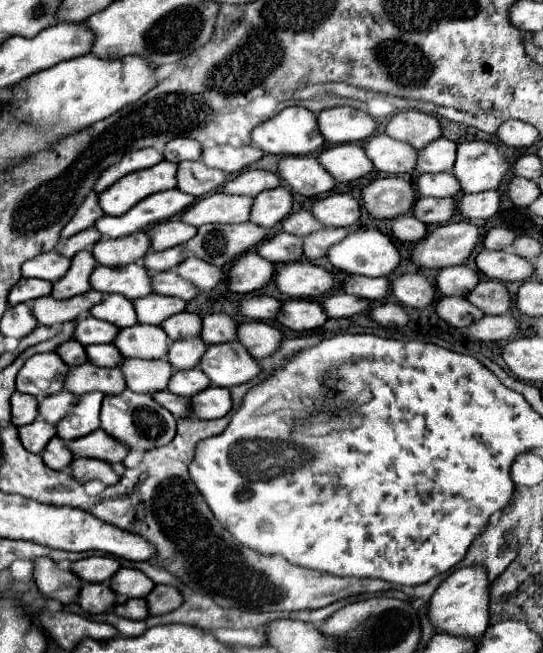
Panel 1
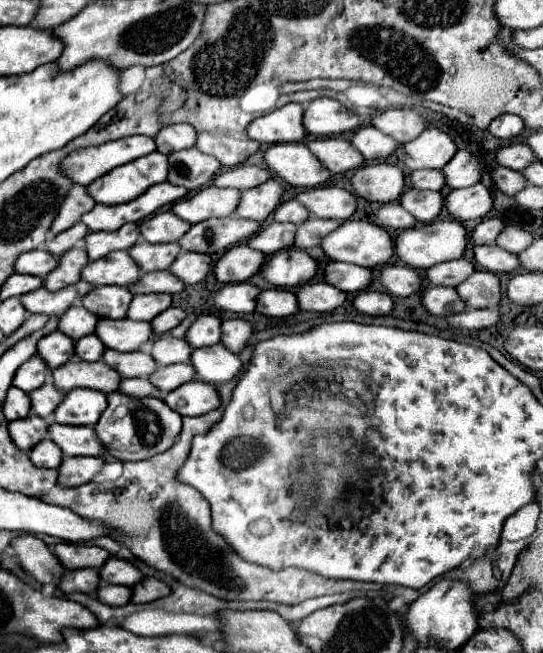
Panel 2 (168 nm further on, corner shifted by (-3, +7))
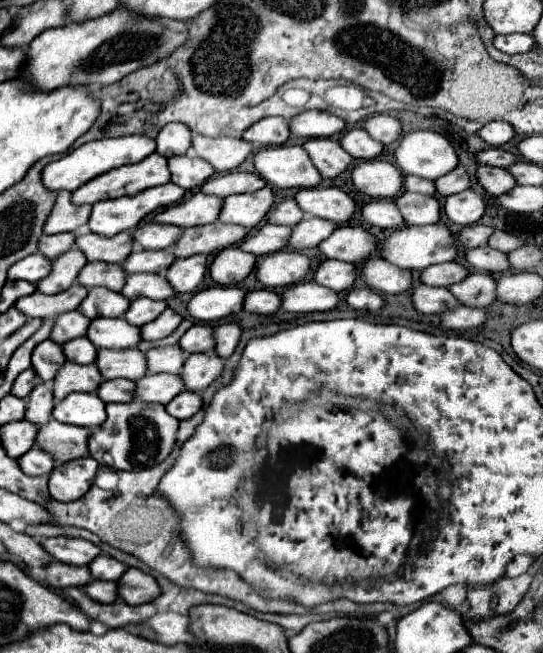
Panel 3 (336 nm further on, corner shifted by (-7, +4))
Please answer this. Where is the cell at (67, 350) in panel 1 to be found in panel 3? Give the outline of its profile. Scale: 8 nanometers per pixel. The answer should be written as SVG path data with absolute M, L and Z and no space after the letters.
M52 340L40 342L38 348L32 352L32 368L42 380L52 380L64 362L66 356L62 352L62 346L54 344Z

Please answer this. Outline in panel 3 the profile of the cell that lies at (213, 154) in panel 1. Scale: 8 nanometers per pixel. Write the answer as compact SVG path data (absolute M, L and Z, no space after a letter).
M196 136L192 140L192 150L198 158L210 160L210 164L218 172L228 172L248 158L248 154L252 152L252 144L242 138Z

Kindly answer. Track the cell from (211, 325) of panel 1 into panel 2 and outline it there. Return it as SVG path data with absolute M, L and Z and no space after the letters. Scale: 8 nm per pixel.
M200 315L186 331L186 341L192 349L208 347L220 341L220 319L216 315Z

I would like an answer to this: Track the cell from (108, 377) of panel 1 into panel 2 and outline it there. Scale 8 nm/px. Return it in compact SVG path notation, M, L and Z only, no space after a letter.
M72 359L72 361L56 367L52 371L52 377L54 377L56 389L62 393L68 393L76 387L112 393L114 389L118 389L118 383L122 379L104 361L88 363L88 361L80 361L80 359Z

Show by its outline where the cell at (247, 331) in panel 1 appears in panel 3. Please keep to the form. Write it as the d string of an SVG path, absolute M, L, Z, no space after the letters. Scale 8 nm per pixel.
M228 322L228 324L216 326L214 328L214 340L216 340L214 352L220 358L230 358L234 348L236 348L236 344L238 344L238 340L240 340L240 334L242 334L242 328L236 322Z

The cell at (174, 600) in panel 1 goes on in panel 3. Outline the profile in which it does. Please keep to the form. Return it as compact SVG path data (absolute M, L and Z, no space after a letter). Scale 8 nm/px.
M130 568L118 580L118 594L130 606L138 606L138 604L156 600L158 592L160 592L160 588L158 588L158 582L154 580L154 576L142 572L138 568Z

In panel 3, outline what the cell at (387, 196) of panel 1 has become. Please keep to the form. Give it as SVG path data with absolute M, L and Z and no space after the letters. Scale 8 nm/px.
M362 160L352 170L356 190L370 198L396 198L402 188L402 172L384 160Z

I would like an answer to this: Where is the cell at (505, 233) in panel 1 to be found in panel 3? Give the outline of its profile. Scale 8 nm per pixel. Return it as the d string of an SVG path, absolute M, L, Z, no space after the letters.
M472 224L472 226L466 226L462 232L460 232L460 242L466 246L466 248L478 248L478 246L484 246L486 240L490 238L490 232L494 232L492 226L482 226L482 224Z

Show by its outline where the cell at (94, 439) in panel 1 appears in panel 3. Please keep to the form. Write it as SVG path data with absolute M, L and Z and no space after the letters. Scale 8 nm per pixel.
M52 418L38 430L36 446L42 446L42 450L52 454L56 464L64 464L68 460L88 456L86 440L90 438L90 432L90 428L62 424Z

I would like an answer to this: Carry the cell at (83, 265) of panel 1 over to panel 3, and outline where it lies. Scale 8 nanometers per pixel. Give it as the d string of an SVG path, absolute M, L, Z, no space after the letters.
M72 248L70 252L58 256L52 262L52 272L36 284L38 292L42 292L42 294L58 294L58 292L68 290L76 282L76 276L86 266L86 262L88 262L86 256L78 248Z

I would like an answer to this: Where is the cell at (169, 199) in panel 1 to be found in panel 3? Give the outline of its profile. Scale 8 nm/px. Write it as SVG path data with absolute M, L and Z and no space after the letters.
M168 182L164 186L148 188L136 196L124 196L124 198L96 202L92 208L88 226L94 234L114 236L122 230L136 228L138 222L146 214L180 202L184 198L184 194L186 194L184 188Z

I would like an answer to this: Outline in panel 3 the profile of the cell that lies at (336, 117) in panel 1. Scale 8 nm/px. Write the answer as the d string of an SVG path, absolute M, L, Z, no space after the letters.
M306 110L290 120L290 130L298 138L336 136L346 130L346 122L324 110Z

